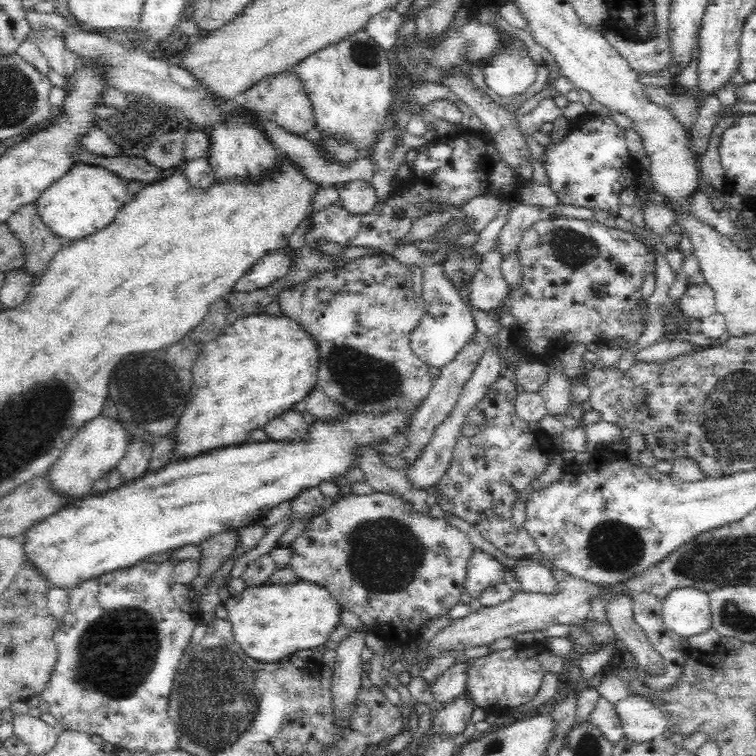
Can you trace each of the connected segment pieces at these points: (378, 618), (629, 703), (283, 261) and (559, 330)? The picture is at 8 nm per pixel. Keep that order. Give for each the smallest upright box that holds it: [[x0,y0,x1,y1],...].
[[288,491,474,650],[615,694,667,742],[232,247,292,293],[505,217,656,348]]

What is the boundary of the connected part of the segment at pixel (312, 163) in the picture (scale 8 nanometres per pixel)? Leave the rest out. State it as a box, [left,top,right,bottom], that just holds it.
[250,110,375,188]

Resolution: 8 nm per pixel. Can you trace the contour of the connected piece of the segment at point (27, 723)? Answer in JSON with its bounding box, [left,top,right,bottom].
[12,714,59,754]

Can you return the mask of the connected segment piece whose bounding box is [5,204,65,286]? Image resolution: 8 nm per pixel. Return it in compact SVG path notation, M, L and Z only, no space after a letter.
M33 204L13 212L5 223L21 246L22 263L19 270L33 278L32 285L38 286L42 274L65 241L47 230Z

